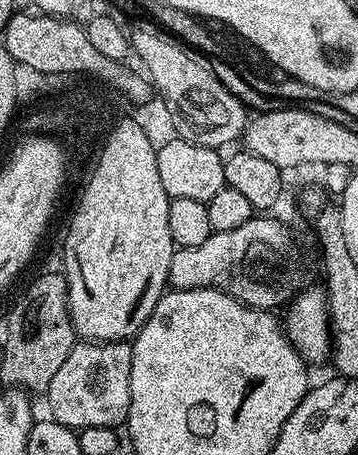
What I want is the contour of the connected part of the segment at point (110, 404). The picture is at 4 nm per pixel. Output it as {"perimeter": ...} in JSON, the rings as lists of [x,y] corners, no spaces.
{"perimeter":[[[76,342],[53,381],[49,381],[45,398],[51,406],[50,418],[61,425],[118,428],[127,418],[131,400],[131,343]]]}

